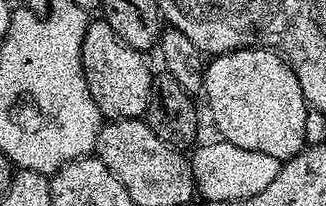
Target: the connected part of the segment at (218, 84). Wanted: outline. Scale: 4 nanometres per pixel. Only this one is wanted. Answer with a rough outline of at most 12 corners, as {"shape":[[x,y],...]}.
{"shape":[[270,48],[203,69],[216,133],[284,162],[307,144],[308,102]]}

